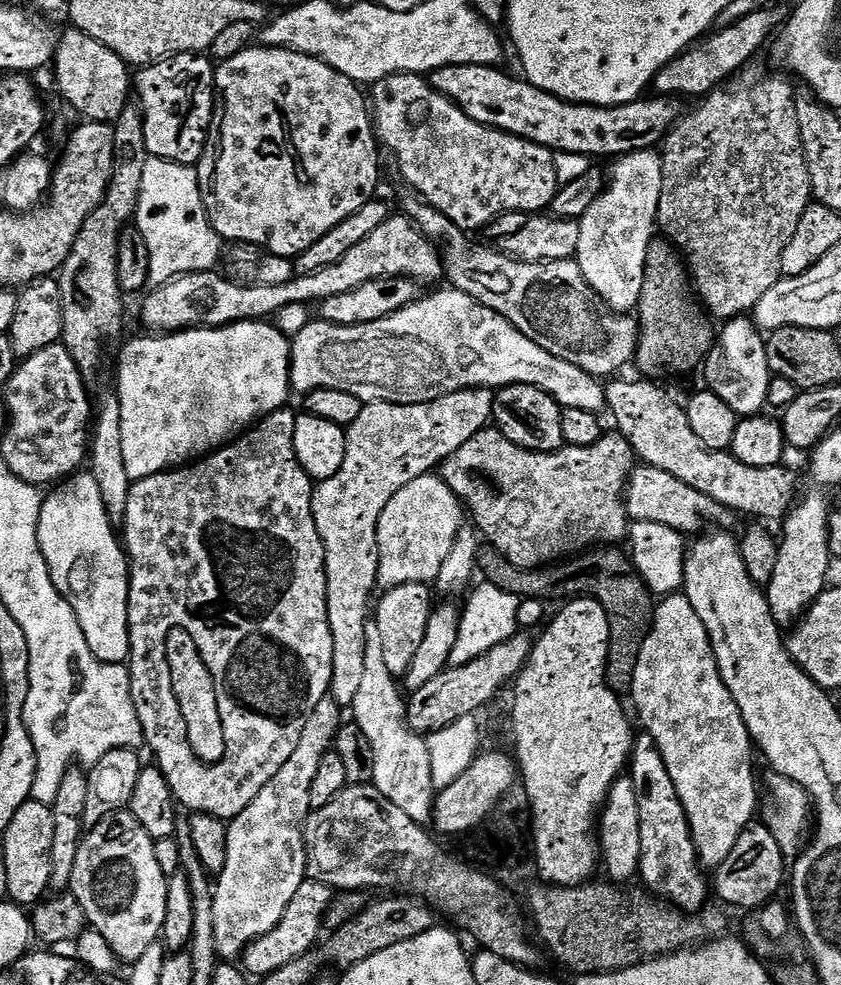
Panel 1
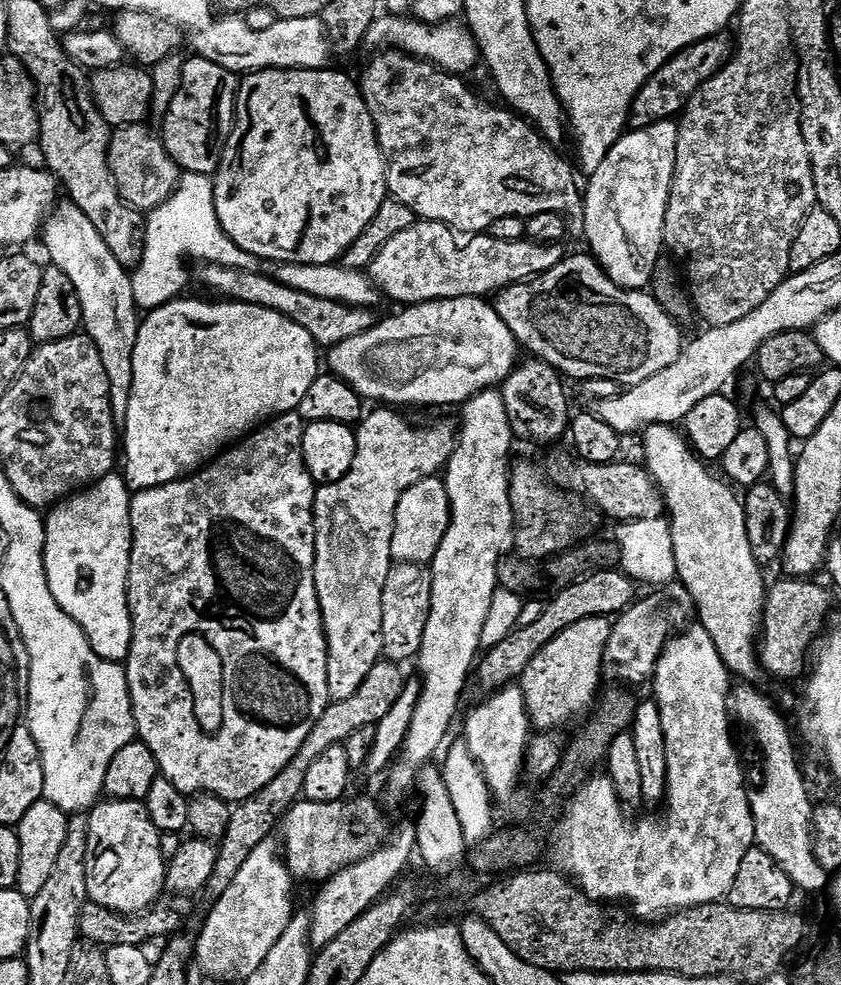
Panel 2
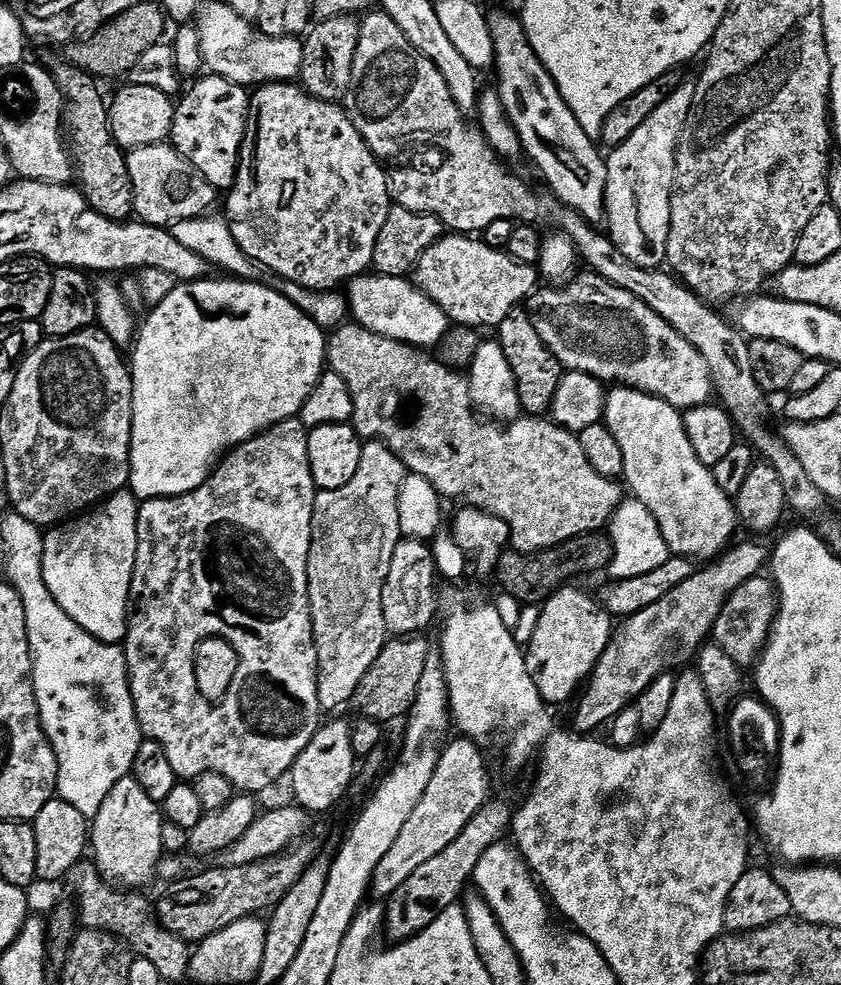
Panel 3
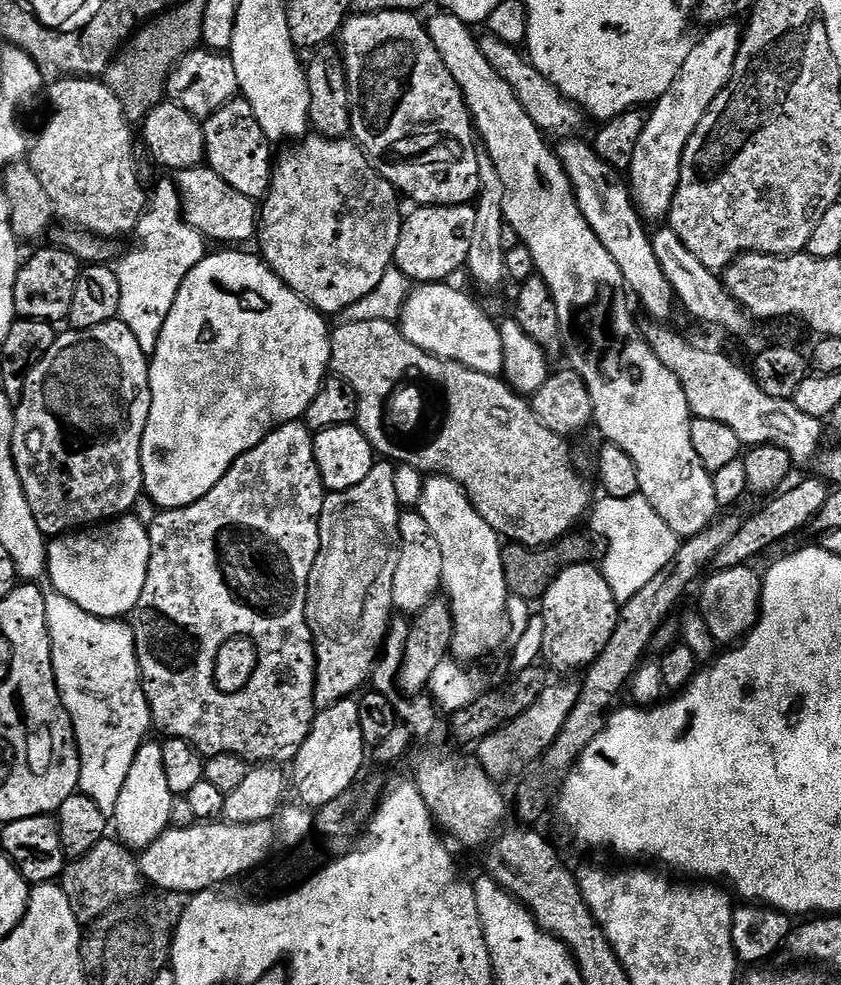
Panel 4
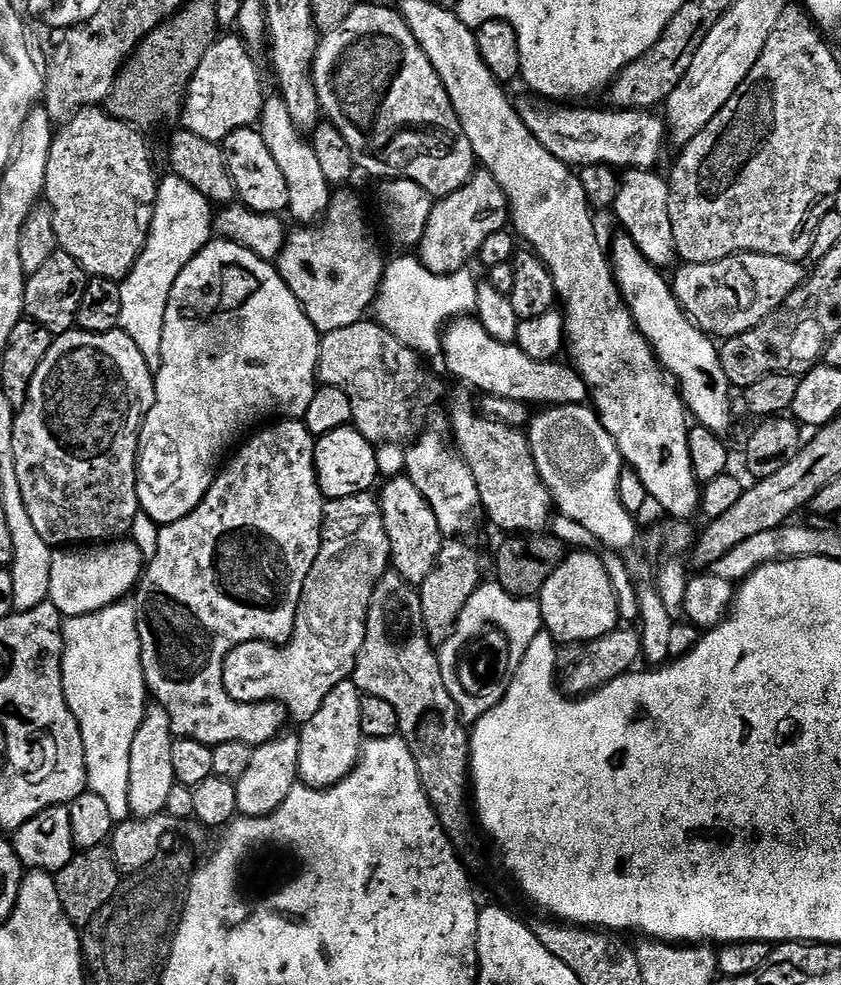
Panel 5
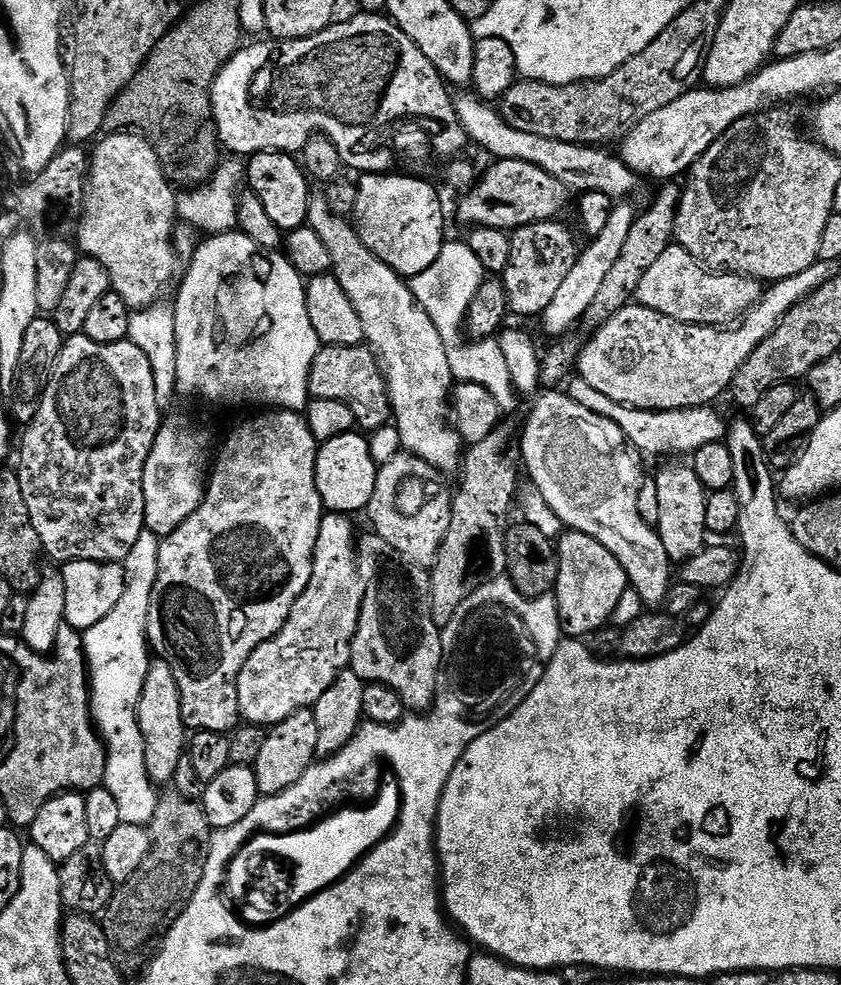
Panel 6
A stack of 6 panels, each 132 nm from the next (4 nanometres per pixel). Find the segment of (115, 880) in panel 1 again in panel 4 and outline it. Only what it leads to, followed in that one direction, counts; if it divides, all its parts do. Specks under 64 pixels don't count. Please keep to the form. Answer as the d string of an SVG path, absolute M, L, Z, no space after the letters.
M145 742L141 744L136 752L134 762L126 774L126 780L122 786L122 790L118 794L118 798L111 805L112 816L110 812L110 824L111 827L112 824L116 827L116 833L114 833L115 839L119 841L120 844L132 850L143 850L147 848L149 844L154 843L154 841L169 827L172 819L173 799L173 793L168 790L166 774L164 773L163 747L161 747L159 743L151 744L151 742Z

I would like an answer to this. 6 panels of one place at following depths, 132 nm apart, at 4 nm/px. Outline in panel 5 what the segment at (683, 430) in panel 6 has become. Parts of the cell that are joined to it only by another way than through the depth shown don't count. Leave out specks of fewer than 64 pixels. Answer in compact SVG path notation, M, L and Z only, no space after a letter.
M457 318L445 327L442 333L442 357L448 368L460 380L473 384L477 393L517 400L529 406L583 405L589 399L590 390L571 363L541 362L528 357L515 343L504 343L491 337L476 318Z

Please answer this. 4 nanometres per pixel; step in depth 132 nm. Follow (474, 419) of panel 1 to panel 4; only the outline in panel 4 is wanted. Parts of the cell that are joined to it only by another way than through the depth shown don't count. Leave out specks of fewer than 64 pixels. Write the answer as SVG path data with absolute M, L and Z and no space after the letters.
M376 462L362 484L345 492L325 495L322 501L318 521L320 549L316 552L316 561L312 563L308 592L304 595L304 621L308 623L308 630L312 633L312 643L316 649L316 688L312 692L312 703L317 709L329 708L339 700L349 699L353 694L359 693L369 683L372 669L382 651L386 632L383 627L380 629L378 617L368 616L368 599L371 598L380 575L383 572L385 575L389 567L390 552L388 556L388 540L384 537L384 528L372 509L372 503L376 500L372 488L392 490L395 487L396 473L393 465L388 462Z

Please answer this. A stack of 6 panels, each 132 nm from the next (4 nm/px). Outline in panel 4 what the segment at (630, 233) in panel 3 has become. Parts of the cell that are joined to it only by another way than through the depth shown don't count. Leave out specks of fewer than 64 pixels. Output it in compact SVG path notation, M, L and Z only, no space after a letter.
M729 22L713 27L709 31L712 33L701 44L694 45L684 64L682 60L677 67L670 90L666 90L664 97L657 100L647 113L642 134L632 150L632 159L626 165L627 191L637 213L645 221L663 221L672 209L672 195L676 193L678 186L680 159L684 147L688 145L688 139L694 134L698 122L702 122L714 98L718 98L720 91L728 85L742 35L741 29L735 28L736 26Z

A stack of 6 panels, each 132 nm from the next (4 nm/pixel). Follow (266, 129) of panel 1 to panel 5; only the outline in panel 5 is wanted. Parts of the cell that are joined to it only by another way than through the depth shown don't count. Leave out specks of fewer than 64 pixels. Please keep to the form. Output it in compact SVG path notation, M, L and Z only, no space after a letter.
M340 190L331 197L325 228L300 226L287 233L278 259L280 277L290 286L317 332L333 332L352 326L369 315L384 278L386 256L368 233L364 204L352 192Z

